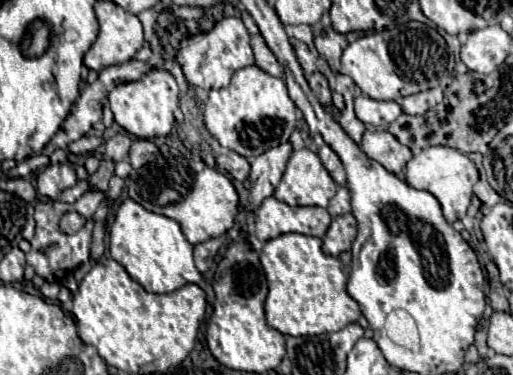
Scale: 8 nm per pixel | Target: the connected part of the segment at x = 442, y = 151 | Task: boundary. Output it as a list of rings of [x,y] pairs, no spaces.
[[[442,145],[424,149],[422,153],[414,155],[406,165],[406,183],[414,189],[424,189],[432,193],[440,201],[448,223],[454,223],[456,219],[466,215],[468,205],[472,201],[472,187],[476,181],[478,181],[478,169],[468,159],[468,155],[462,155],[456,149]]]

